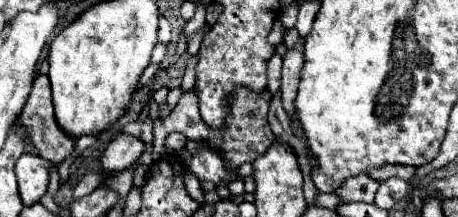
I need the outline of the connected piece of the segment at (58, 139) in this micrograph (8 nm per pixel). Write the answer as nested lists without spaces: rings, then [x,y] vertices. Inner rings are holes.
[[[46,76],[34,80],[30,98],[20,114],[20,122],[34,146],[38,146],[38,154],[42,158],[58,164],[72,152],[74,140],[56,122],[50,80]]]

